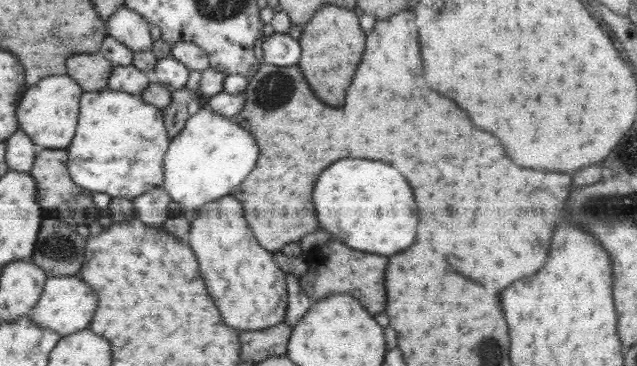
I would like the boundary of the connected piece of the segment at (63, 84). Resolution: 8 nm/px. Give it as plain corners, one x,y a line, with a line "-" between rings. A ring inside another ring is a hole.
48,76
35,84
36,88
27,88
22,102
19,103
18,119
20,129
32,137
38,146
50,149
67,148
75,138
75,128
79,122
80,103
83,87
71,76

